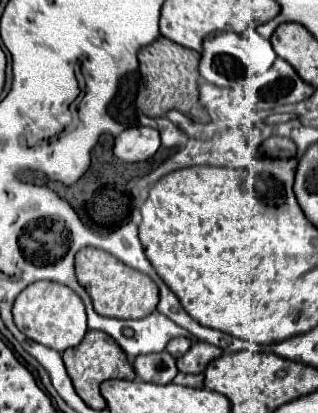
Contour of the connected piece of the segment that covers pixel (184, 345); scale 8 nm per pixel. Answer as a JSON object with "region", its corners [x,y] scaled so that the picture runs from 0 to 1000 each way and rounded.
{"region":[[[547,816],[547,821],[535,821],[535,831],[528,831],[522,845],[528,845],[528,855],[547,869],[560,869],[560,864],[572,864],[597,845],[597,835],[604,835],[604,826],[591,816]]]}

